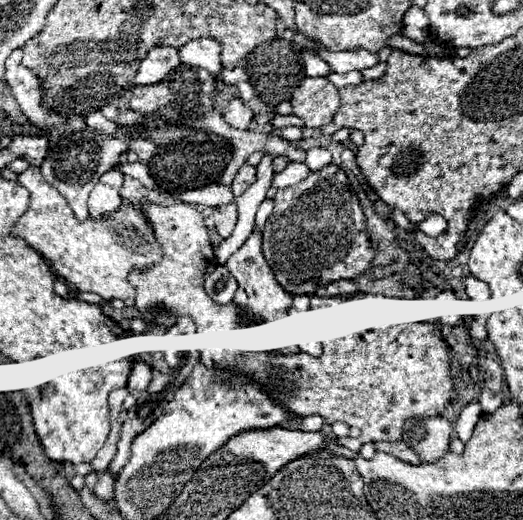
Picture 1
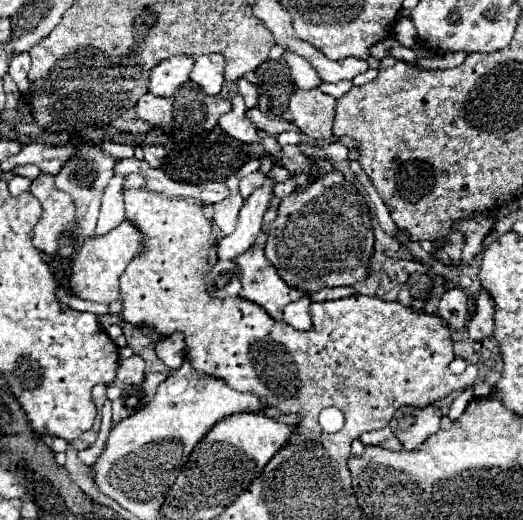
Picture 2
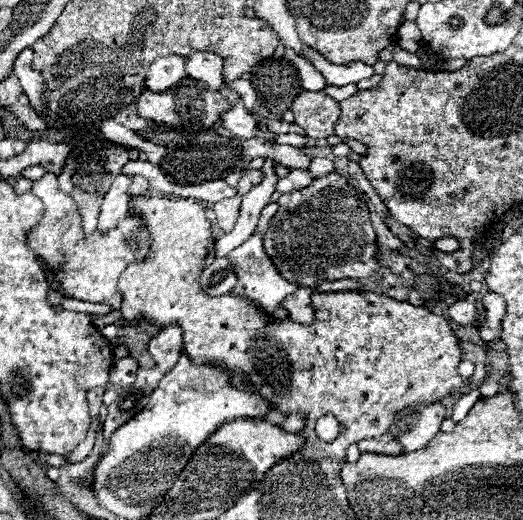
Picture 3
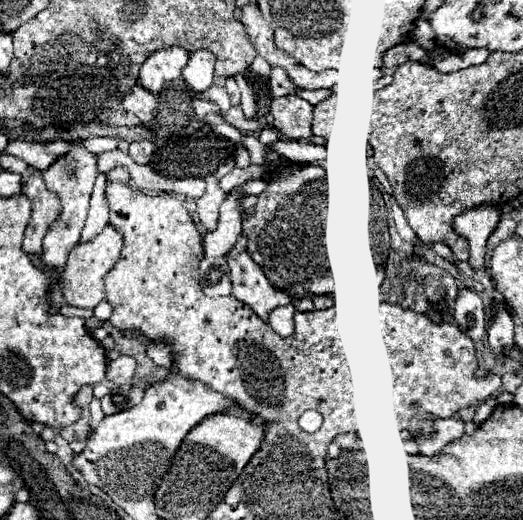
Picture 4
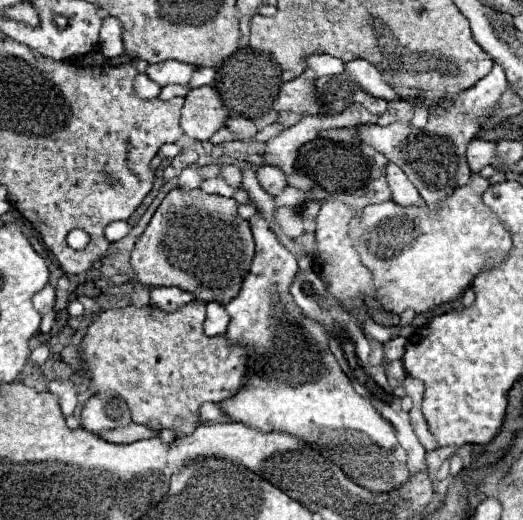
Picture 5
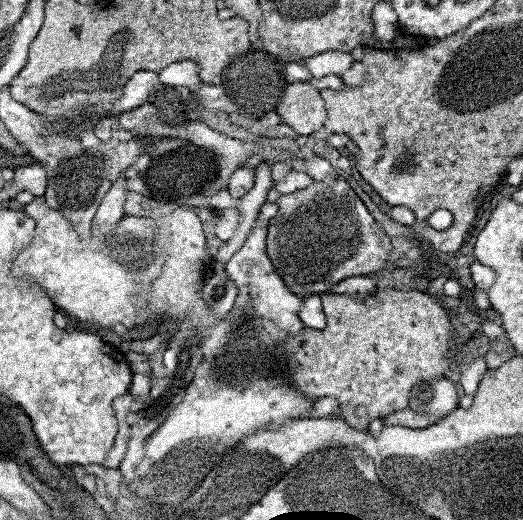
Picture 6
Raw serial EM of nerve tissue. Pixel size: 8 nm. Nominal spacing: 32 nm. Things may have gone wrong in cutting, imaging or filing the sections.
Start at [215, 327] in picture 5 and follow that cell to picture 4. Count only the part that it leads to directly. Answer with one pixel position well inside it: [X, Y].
[282, 321]

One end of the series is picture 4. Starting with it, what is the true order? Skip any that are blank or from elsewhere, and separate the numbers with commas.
4, 2, 3, 1, 6, 5

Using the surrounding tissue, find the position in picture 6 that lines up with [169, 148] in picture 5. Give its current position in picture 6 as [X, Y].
[340, 139]

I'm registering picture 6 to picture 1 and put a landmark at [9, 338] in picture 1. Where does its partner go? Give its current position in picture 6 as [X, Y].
[11, 379]

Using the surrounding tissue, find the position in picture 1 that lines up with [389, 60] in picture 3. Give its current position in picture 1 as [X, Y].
[392, 46]

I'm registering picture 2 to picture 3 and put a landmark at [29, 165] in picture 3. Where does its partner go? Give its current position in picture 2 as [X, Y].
[25, 164]

